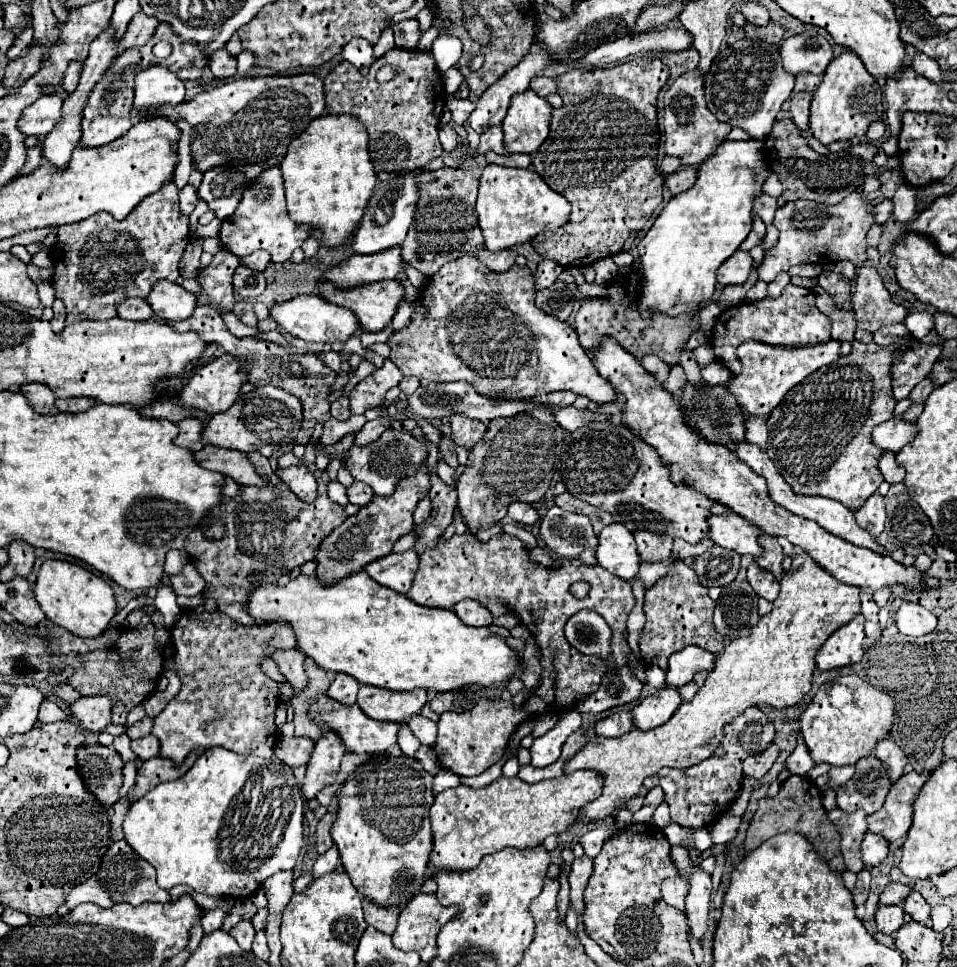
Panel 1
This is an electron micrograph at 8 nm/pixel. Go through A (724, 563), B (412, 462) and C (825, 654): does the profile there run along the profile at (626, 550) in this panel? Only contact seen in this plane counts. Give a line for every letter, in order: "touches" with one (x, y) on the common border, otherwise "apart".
A: apart
B: apart
C: apart

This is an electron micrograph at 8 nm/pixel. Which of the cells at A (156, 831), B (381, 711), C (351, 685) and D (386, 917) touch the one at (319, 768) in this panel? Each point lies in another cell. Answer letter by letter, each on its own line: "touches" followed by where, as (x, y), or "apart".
A: touches (302, 795)
B: apart
C: apart
D: apart

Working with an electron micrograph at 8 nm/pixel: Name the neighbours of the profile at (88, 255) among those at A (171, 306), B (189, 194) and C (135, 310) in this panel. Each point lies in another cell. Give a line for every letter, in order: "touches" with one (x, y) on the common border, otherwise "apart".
A: touches (159, 280)
B: touches (179, 206)
C: touches (126, 299)

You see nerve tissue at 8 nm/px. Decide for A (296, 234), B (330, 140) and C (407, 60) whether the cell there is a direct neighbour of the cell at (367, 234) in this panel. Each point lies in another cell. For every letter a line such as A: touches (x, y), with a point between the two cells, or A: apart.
A: apart
B: touches (362, 215)
C: touches (398, 175)

